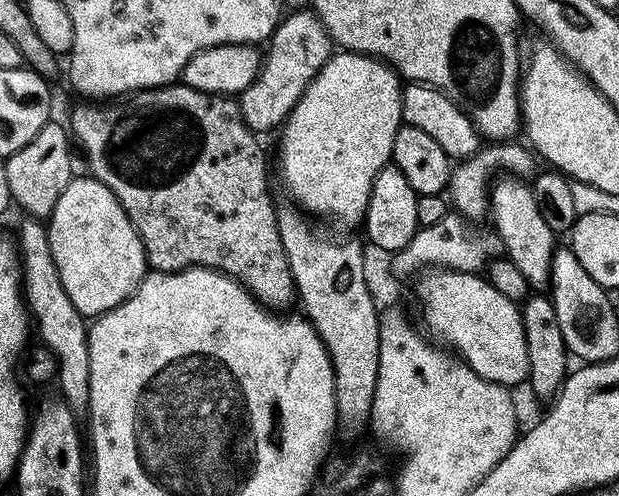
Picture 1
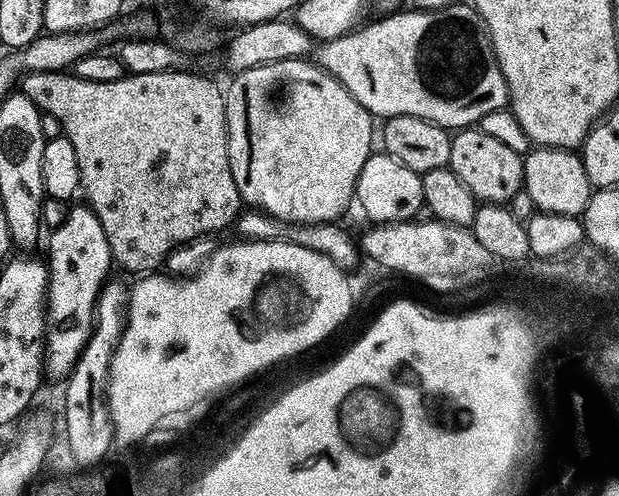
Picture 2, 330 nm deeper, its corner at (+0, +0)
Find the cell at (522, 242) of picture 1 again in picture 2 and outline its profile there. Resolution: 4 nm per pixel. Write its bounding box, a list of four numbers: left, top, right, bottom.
[448,126,524,205]

